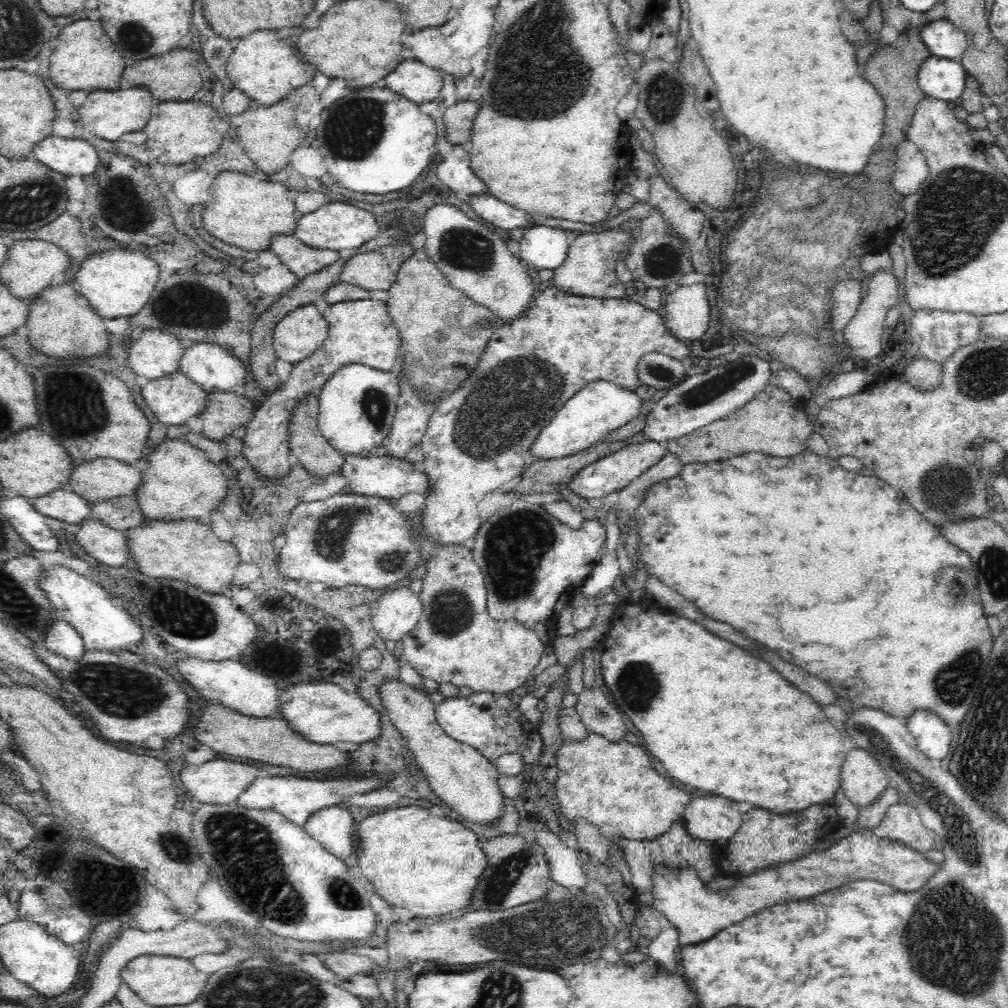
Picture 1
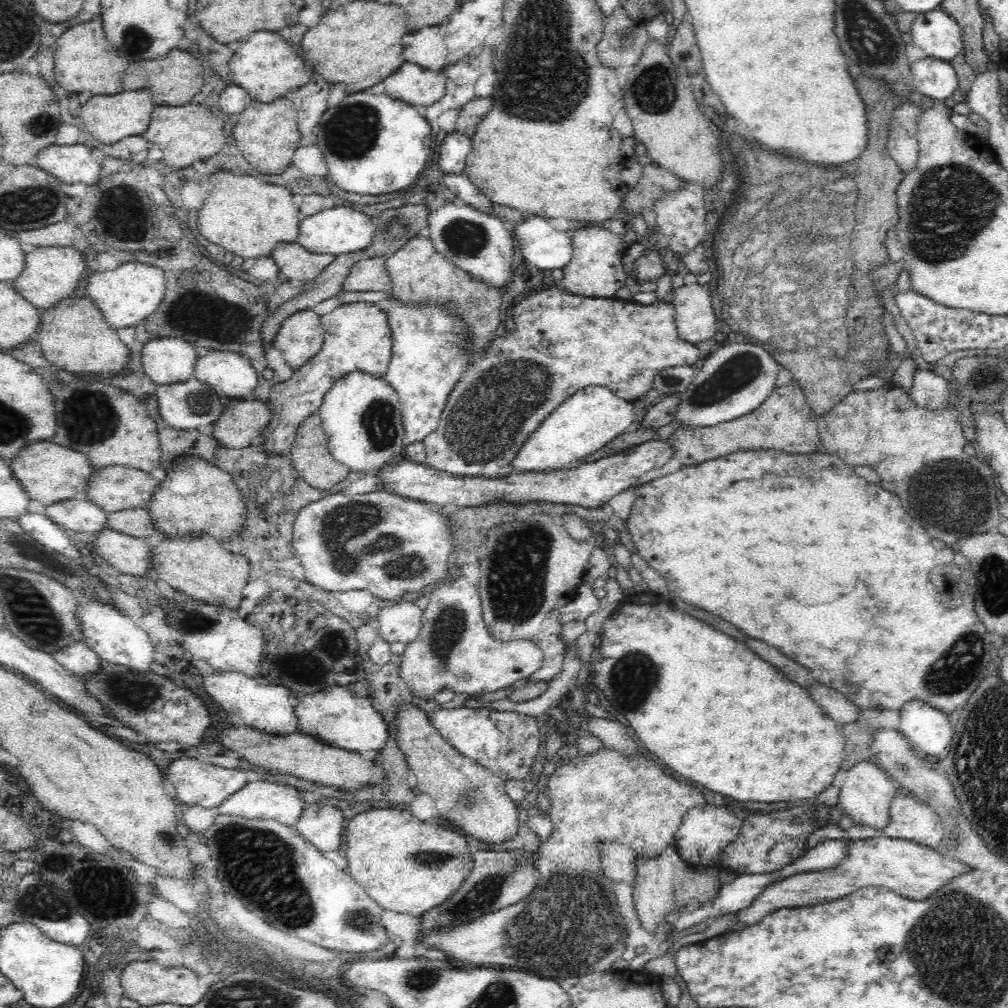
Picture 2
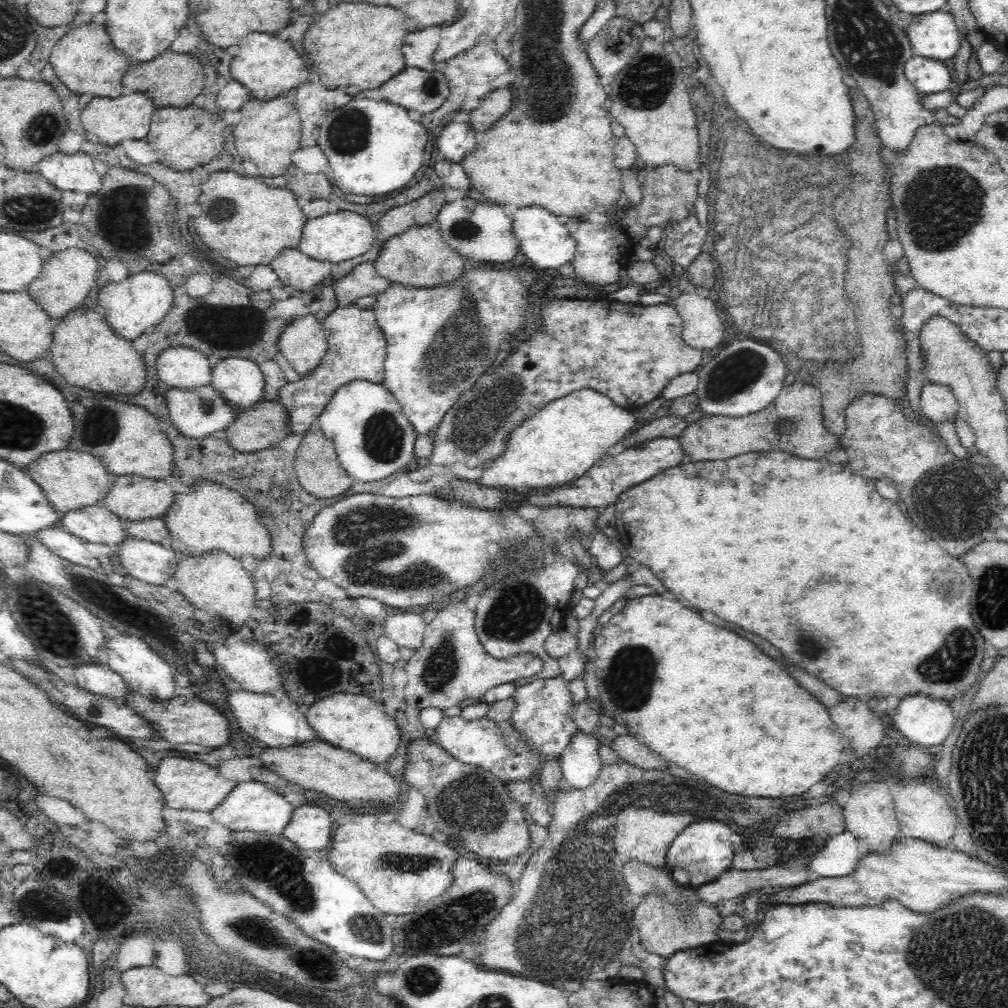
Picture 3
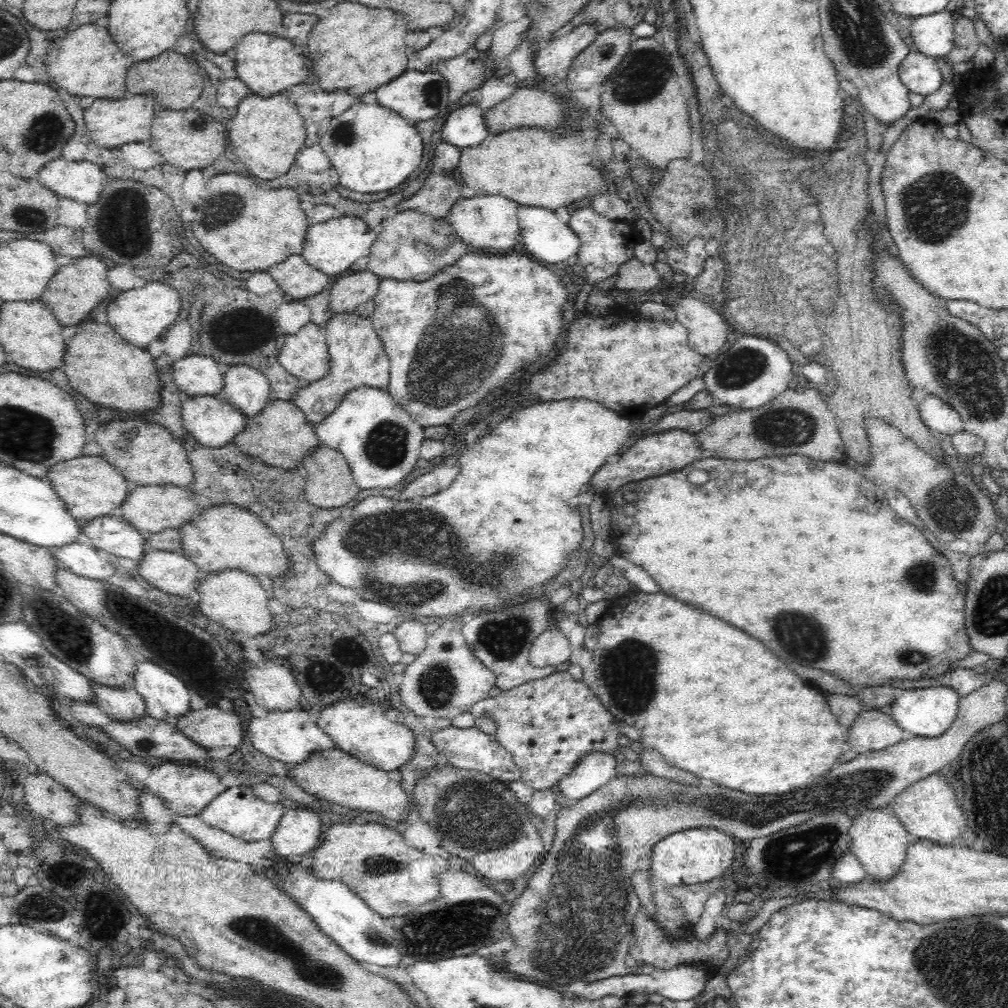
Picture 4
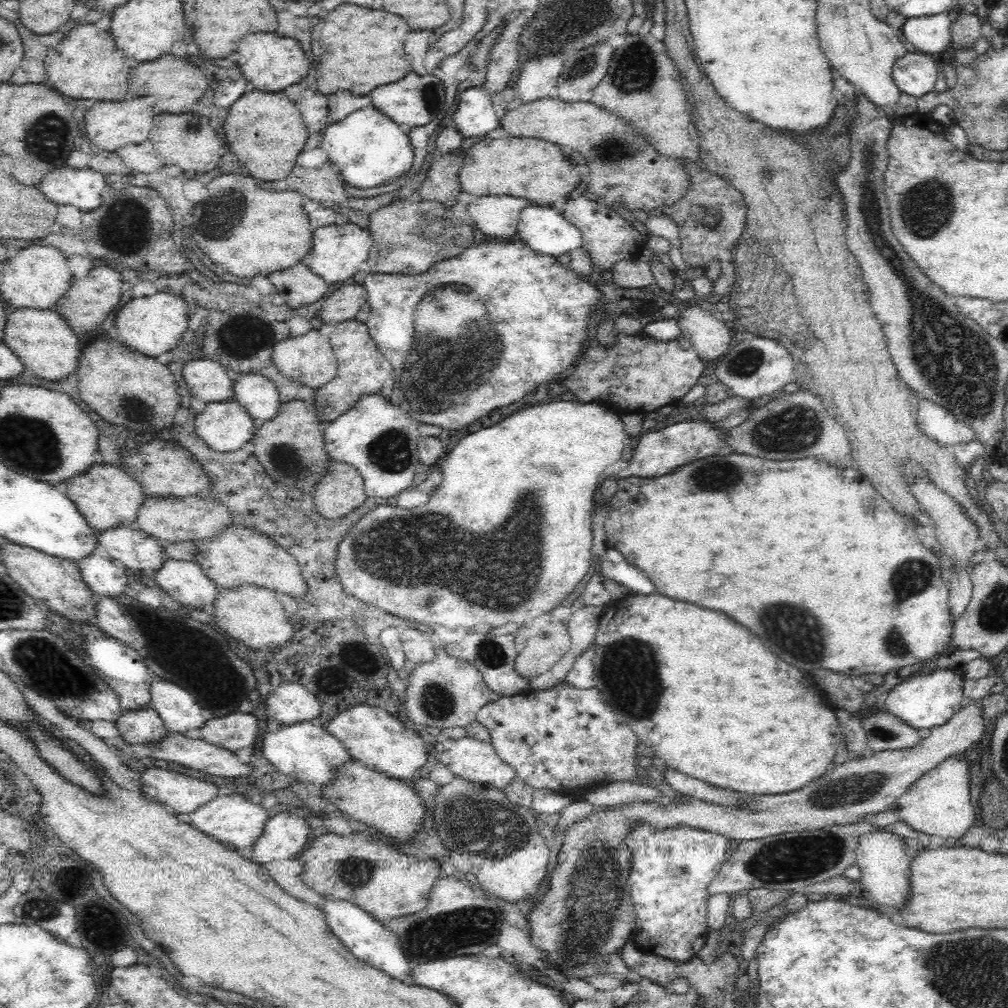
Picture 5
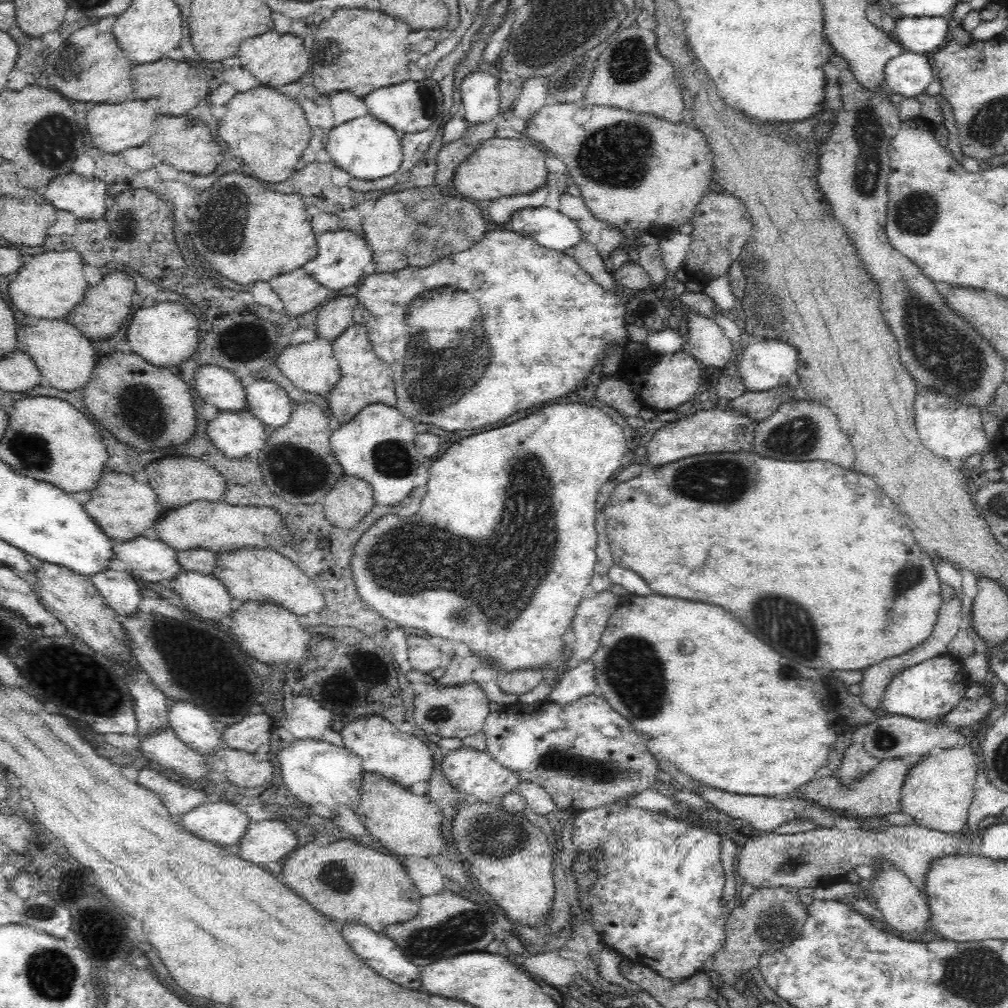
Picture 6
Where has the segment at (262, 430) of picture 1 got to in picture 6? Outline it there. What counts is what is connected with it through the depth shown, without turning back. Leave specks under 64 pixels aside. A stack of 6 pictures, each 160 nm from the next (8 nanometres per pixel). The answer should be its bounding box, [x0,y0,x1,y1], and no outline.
[326,325,397,424]

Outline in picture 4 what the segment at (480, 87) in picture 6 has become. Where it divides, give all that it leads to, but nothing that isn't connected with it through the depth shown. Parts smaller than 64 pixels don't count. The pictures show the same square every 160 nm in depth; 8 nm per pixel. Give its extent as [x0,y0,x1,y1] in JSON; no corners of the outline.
[443,104,490,149]

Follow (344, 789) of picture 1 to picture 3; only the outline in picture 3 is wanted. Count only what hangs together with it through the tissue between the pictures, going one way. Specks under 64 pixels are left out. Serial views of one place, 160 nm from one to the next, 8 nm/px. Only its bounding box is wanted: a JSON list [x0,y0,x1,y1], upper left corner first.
[209,781,295,835]

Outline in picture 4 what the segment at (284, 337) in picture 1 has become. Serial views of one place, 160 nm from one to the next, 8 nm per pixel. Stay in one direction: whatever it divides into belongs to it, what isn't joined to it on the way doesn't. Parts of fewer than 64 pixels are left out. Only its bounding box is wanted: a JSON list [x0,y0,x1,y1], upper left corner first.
[277,322,330,383]

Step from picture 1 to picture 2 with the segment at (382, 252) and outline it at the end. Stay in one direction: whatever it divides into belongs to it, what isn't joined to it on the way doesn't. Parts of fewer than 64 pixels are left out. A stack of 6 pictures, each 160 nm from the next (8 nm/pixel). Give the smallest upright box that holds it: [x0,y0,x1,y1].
[342,256,392,293]

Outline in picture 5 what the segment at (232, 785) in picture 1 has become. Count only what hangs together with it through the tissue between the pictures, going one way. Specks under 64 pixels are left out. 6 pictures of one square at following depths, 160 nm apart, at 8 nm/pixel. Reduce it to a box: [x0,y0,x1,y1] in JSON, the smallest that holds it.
[141,767,219,814]

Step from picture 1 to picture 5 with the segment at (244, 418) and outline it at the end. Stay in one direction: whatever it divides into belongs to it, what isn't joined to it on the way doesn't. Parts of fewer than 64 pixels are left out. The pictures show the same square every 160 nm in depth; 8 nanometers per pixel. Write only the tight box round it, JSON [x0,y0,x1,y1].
[251,400,331,494]

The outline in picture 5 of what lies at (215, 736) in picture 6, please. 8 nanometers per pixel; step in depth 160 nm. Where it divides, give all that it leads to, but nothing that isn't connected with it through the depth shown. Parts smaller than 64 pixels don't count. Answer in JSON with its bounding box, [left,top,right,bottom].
[150,676,206,739]

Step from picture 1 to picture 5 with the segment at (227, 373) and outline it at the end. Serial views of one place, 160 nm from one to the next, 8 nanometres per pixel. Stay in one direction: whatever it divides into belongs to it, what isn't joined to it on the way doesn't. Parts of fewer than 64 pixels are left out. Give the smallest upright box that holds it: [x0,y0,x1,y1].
[234,374,283,427]

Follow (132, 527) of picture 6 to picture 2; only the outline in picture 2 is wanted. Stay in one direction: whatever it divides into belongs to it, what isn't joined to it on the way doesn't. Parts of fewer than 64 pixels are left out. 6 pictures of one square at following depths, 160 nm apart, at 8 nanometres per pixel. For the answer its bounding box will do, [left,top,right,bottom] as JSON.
[8,440,95,507]

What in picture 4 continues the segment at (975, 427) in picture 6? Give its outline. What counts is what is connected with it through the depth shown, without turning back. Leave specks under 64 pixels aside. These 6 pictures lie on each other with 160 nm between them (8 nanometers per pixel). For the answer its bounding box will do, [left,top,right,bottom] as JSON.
[918,395,963,436]

